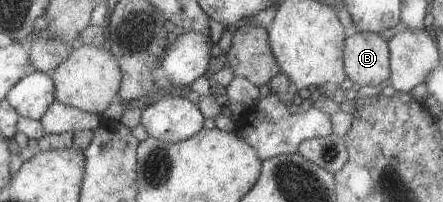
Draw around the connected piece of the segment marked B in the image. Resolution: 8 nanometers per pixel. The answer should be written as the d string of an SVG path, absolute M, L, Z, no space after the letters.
M347 33L342 50L343 68L355 88L387 80L389 59L388 42L378 33Z

